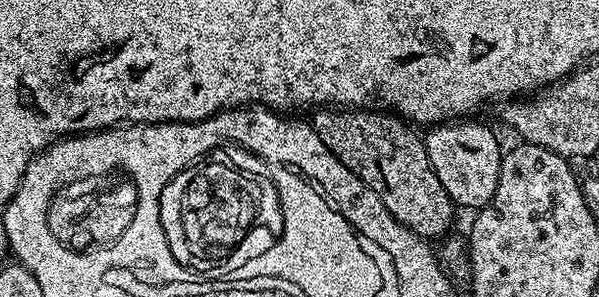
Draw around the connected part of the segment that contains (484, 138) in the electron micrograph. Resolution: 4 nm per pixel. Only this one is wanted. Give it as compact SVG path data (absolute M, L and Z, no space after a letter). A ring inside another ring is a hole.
M450 121L433 125L423 135L431 169L435 169L435 177L439 177L443 189L447 189L458 208L480 209L487 206L491 197L495 197L495 189L499 185L503 146L491 128L473 122L477 121Z

